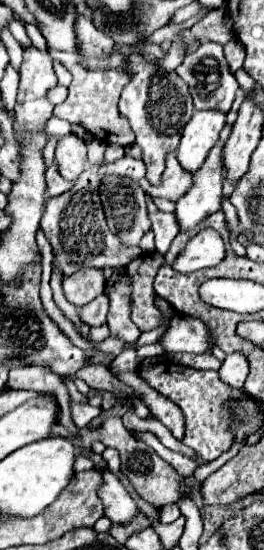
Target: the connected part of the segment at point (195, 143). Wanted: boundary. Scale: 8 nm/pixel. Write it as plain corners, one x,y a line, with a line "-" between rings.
216,110
194,112
176,148
176,158
186,172
196,172
204,164
210,148
218,142
224,124
226,116

